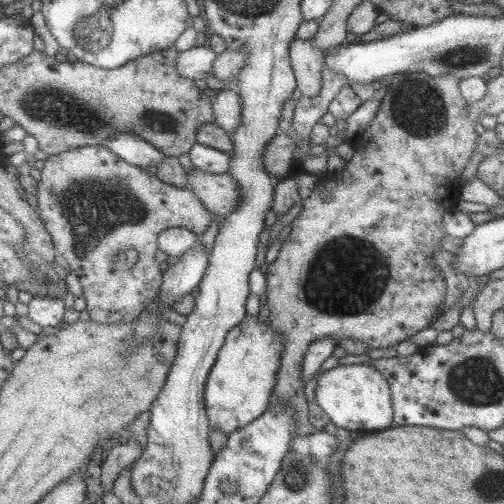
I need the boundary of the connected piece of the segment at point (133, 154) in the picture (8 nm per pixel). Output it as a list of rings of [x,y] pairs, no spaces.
[[[116,134],[111,141],[105,144],[111,151],[115,151],[120,158],[134,166],[145,168],[147,166],[157,167],[164,159],[164,153],[159,148],[143,140],[136,134]]]

